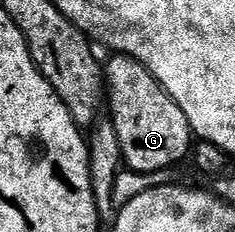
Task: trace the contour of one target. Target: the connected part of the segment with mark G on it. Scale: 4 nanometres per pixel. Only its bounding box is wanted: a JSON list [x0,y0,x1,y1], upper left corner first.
[102,53,194,174]

